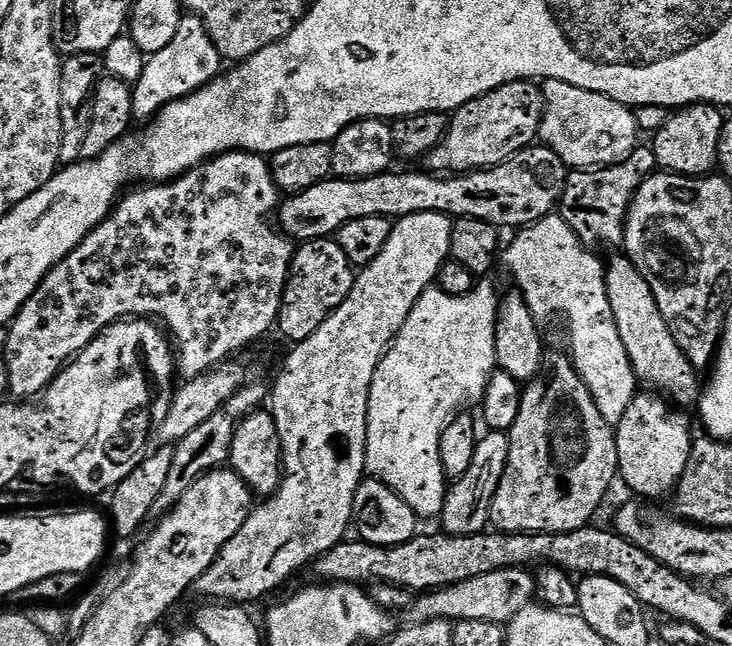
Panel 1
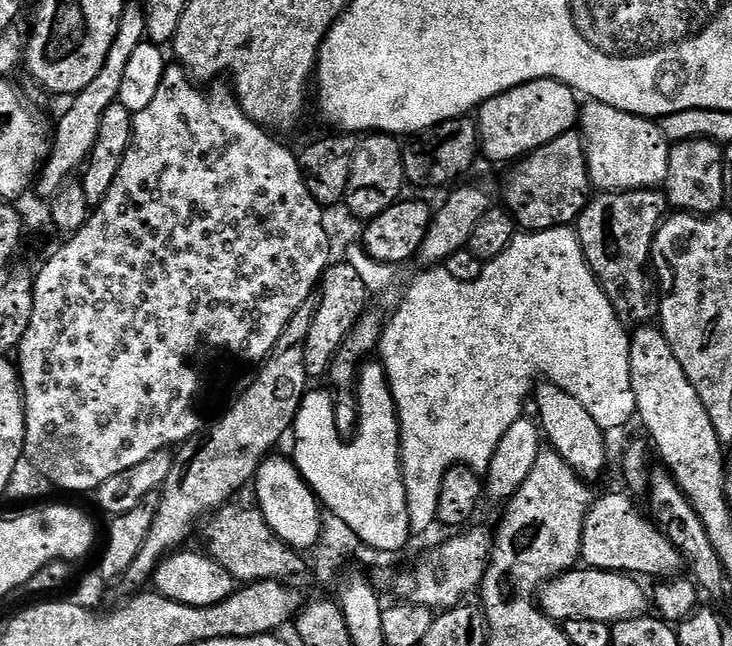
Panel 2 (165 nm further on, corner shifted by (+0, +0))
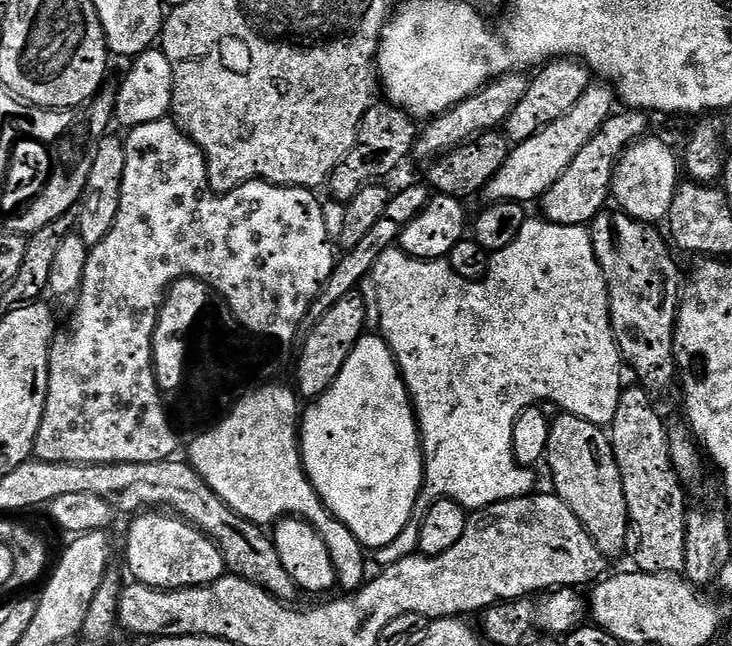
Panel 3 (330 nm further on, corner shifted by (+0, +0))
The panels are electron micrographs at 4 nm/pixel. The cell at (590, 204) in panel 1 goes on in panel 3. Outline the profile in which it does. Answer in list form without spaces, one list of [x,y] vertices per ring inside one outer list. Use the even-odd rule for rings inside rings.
[[[605,210],[599,212],[596,215],[595,220],[592,221],[590,225],[590,231],[592,233],[592,245],[594,246],[594,254],[598,258],[598,266],[602,270],[604,275],[604,281],[608,287],[608,309],[612,315],[612,333],[616,339],[616,347],[620,349],[620,354],[625,365],[628,364],[630,367],[636,371],[636,376],[641,384],[641,387],[647,389],[654,396],[658,396],[660,392],[664,392],[671,388],[673,382],[676,382],[678,376],[678,369],[676,366],[676,357],[674,352],[674,334],[676,333],[676,312],[680,308],[680,302],[682,299],[682,276],[676,273],[676,264],[674,261],[668,257],[668,248],[670,249],[670,244],[667,239],[664,240],[655,232],[653,225],[651,223],[635,220],[634,217],[626,215],[624,212],[619,210]]]

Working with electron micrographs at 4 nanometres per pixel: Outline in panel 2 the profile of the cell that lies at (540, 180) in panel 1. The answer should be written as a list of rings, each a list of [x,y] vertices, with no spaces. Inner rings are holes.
[[[575,131],[568,132],[562,138],[554,138],[554,142],[534,150],[513,168],[516,169],[504,180],[502,204],[507,211],[511,212],[513,220],[524,232],[541,232],[551,228],[575,225],[590,199],[588,159],[584,156],[584,142]]]

